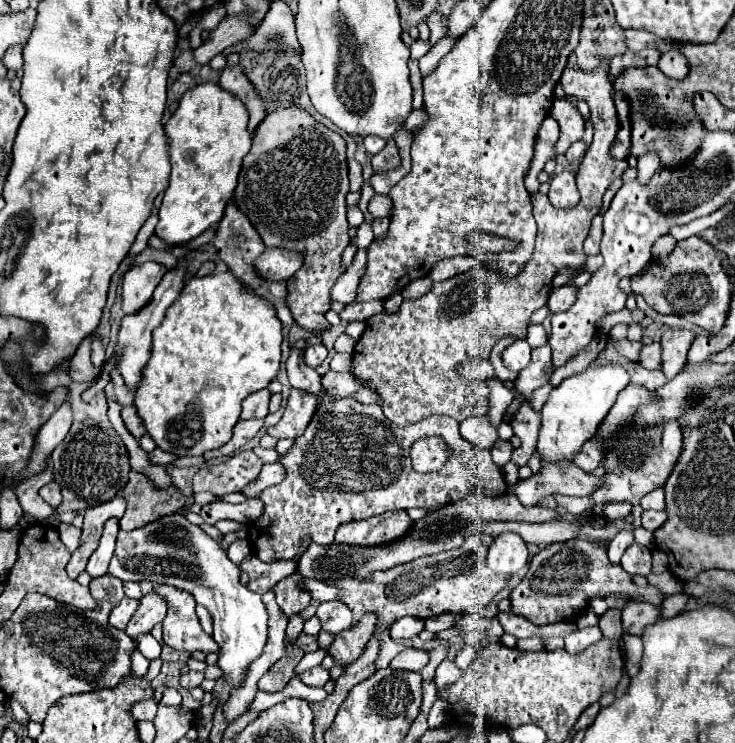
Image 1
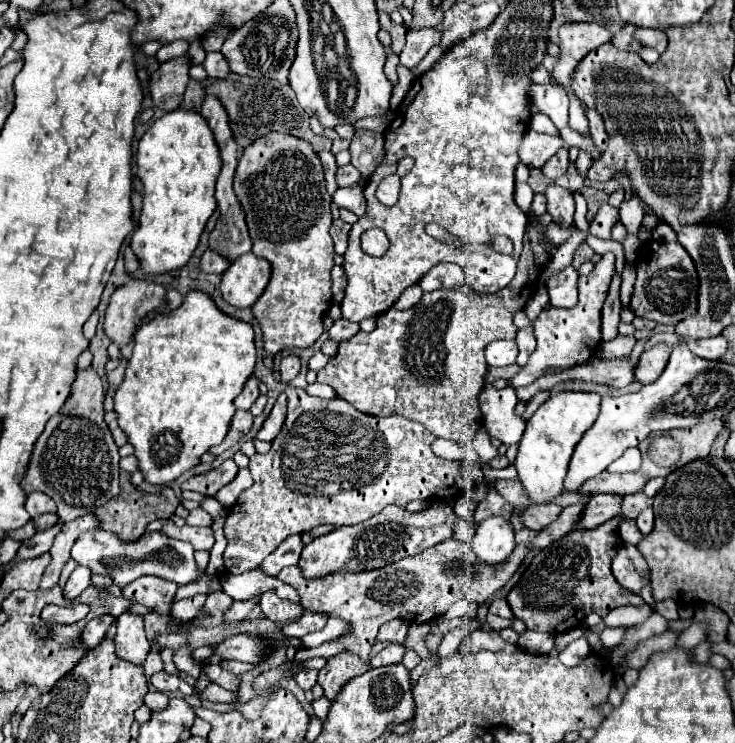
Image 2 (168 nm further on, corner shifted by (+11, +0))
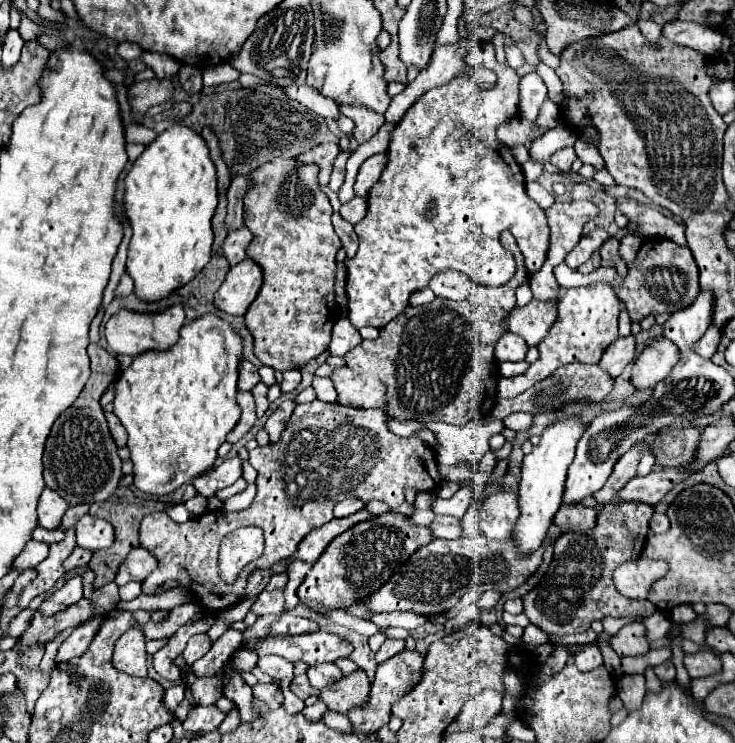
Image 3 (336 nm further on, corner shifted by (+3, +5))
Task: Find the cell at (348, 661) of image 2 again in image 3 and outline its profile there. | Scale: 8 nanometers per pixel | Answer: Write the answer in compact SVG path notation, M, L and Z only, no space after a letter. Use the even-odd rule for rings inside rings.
M357 669L341 677L341 681L335 681L333 685L325 687L319 693L319 699L323 699L331 711L347 713L351 707L363 705L367 701L369 685L371 683L369 683L367 673L363 669Z

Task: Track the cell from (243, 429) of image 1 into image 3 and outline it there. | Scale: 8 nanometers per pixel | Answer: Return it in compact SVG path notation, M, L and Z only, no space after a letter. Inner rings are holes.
M239 391L237 395L237 401L239 401L239 407L241 407L241 419L237 423L237 427L227 435L227 441L229 443L237 443L257 421L257 415L255 415L255 401L253 401L253 395L251 393L243 393Z

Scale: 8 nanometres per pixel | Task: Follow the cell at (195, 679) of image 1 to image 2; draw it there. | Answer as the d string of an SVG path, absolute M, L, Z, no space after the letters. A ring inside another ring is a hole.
M157 672L149 678L149 682L159 690L159 692L175 692L179 688L179 676L171 676L167 672Z

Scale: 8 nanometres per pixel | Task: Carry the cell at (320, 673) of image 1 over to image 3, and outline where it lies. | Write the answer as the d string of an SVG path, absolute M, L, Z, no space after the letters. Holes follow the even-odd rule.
M313 665L307 669L307 677L315 689L323 689L337 679L341 679L341 669L337 665Z

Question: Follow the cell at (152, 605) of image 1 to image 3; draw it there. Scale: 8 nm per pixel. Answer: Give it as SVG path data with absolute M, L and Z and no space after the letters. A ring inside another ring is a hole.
M139 627L129 629L117 643L113 653L113 665L119 671L129 675L147 677L147 651L145 651L145 635Z

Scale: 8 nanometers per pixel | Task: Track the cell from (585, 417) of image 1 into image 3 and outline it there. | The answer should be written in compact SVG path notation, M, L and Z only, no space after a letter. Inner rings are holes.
M569 417L563 421L555 421L545 427L539 445L533 447L529 455L525 455L521 465L521 481L519 481L519 519L515 525L515 541L519 547L519 553L531 553L535 551L547 533L547 527L557 513L561 505L561 497L565 491L565 477L567 477L567 465L575 457L575 445L583 437L587 425L577 417Z

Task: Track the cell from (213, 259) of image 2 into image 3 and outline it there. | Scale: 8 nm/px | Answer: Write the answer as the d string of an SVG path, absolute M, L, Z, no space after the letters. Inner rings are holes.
M247 227L231 231L223 243L223 257L227 259L227 263L233 267L239 261L247 259L247 247L251 243L251 231Z

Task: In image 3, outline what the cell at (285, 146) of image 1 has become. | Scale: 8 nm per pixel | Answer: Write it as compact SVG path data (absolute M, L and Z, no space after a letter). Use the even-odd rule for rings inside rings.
M277 157L269 165L249 175L251 187L245 195L245 225L253 233L253 241L247 247L247 257L257 261L263 269L263 287L257 299L245 313L249 331L255 337L255 355L263 365L277 371L297 369L323 353L331 341L331 329L339 319L335 301L335 253L341 249L341 241L333 231L331 203L321 191L317 181L317 165L299 163L297 157Z

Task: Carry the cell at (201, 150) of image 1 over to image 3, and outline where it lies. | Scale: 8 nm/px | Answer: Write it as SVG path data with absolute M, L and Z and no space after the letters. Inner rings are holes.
M173 123L151 141L125 177L125 211L133 237L129 243L127 273L135 281L135 293L145 301L155 301L191 281L211 259L213 229L211 217L217 209L217 169L209 147L199 131L185 123Z

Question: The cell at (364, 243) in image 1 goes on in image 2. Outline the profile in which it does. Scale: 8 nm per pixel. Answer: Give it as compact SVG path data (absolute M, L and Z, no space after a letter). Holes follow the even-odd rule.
M333 210L335 218L333 218L333 224L331 224L331 238L335 242L335 252L337 254L343 254L347 250L347 234L351 230L351 224L343 222L341 218L337 218L337 210Z

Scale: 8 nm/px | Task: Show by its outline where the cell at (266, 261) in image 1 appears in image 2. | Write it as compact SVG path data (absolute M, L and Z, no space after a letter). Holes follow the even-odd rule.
M247 252L237 258L221 278L219 290L227 304L251 308L269 282L269 262Z

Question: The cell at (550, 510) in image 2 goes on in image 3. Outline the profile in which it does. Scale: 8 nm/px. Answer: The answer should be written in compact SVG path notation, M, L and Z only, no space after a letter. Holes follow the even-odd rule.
M561 505L561 509L555 515L557 527L568 527L574 531L585 531L587 527L593 527L597 519L597 511L593 507L585 505Z

